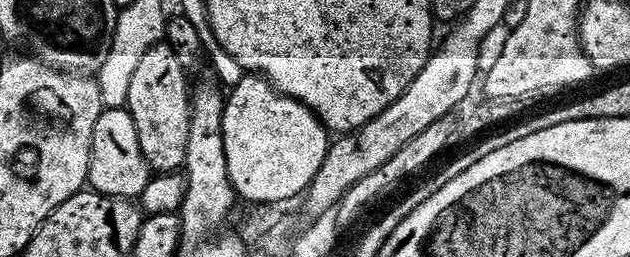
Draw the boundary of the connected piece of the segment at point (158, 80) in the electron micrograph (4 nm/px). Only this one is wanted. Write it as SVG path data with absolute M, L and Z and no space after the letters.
M164 41L155 43L141 57L137 69L130 78L127 112L133 117L133 125L137 129L137 145L141 145L141 153L152 172L178 172L185 161L185 149L189 145L189 117L191 116L191 93L189 90L188 72L183 70L181 61L173 54L173 49Z

